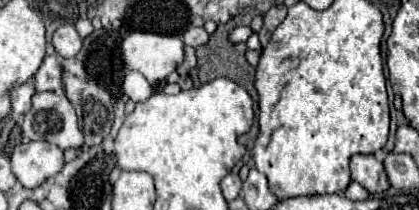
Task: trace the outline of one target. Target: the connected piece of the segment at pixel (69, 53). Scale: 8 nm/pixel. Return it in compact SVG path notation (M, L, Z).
M64 24L64 26L60 26L60 28L54 32L52 44L54 44L56 52L58 52L62 58L72 58L72 56L78 54L78 50L82 48L82 38L80 38L80 34L76 32L74 24Z

